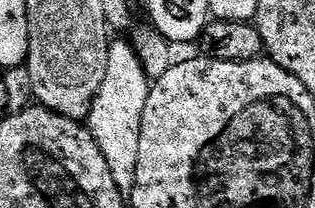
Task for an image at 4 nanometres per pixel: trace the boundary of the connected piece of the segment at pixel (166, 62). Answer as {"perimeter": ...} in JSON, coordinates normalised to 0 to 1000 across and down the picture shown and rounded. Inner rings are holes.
{"perimeter":[[[483,130],[429,149],[419,197],[422,236],[400,197],[352,192],[349,260],[324,341],[324,394],[298,490],[286,500],[279,615],[305,668],[343,803],[356,822],[356,861],[378,913],[410,913],[425,880],[432,764],[444,745],[444,591],[457,495],[476,452],[479,375],[463,375],[463,332],[492,375],[521,351],[549,298],[543,202],[505,168]]]}

